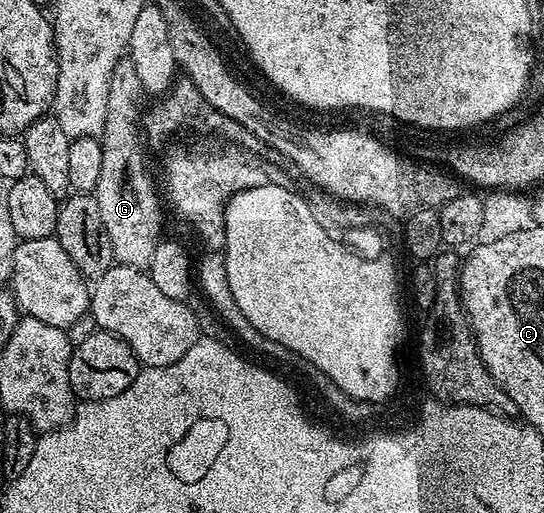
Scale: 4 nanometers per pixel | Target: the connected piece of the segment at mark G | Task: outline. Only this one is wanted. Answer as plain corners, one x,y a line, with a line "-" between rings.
123,56
120,58
114,71
110,75
110,83
108,87
108,103
106,103
106,121
104,123
104,131
99,143
101,145
101,157
103,158
103,164
100,165
100,176
97,181
97,185
94,190
94,196
97,204
100,208
100,217
104,223
105,231
108,233
109,240
112,241
112,249
115,262
126,264
129,267
141,267
143,269
149,268
152,261
152,253
156,253
156,245
163,238
164,232
162,232
162,207
158,204
158,191
154,188
154,183
150,180
150,171
146,168
146,151
142,148
142,139
144,143
144,127
138,124
138,103
136,100
141,100
142,86
140,85
140,79
136,74
136,67
132,64
129,56

